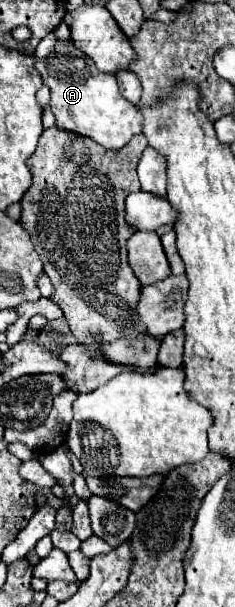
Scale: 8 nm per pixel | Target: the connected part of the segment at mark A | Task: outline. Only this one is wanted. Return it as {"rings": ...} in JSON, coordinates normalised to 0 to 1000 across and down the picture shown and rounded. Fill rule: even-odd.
{"rings":[[[251,66],[200,96],[157,99],[157,115],[183,138],[217,148],[217,185],[234,191],[234,208],[396,227],[455,247],[515,247],[574,221],[600,221],[600,181],[523,161],[489,125],[421,119],[413,109],[302,69]]]}

